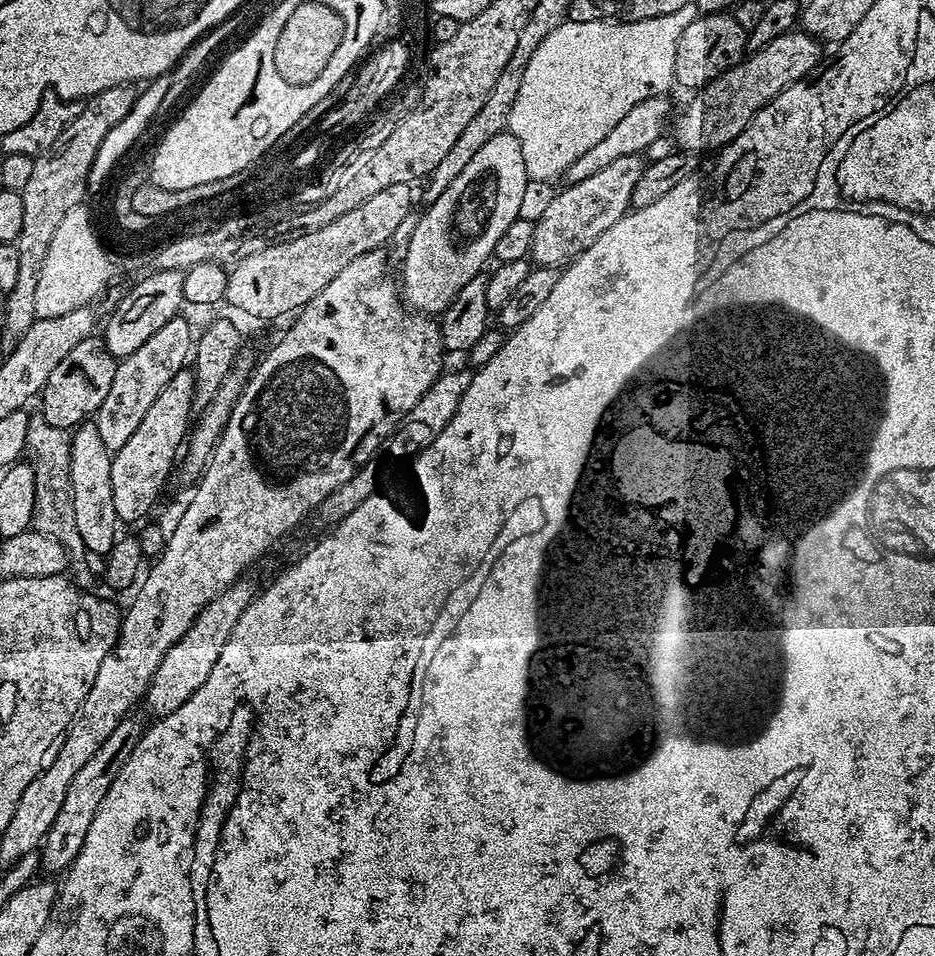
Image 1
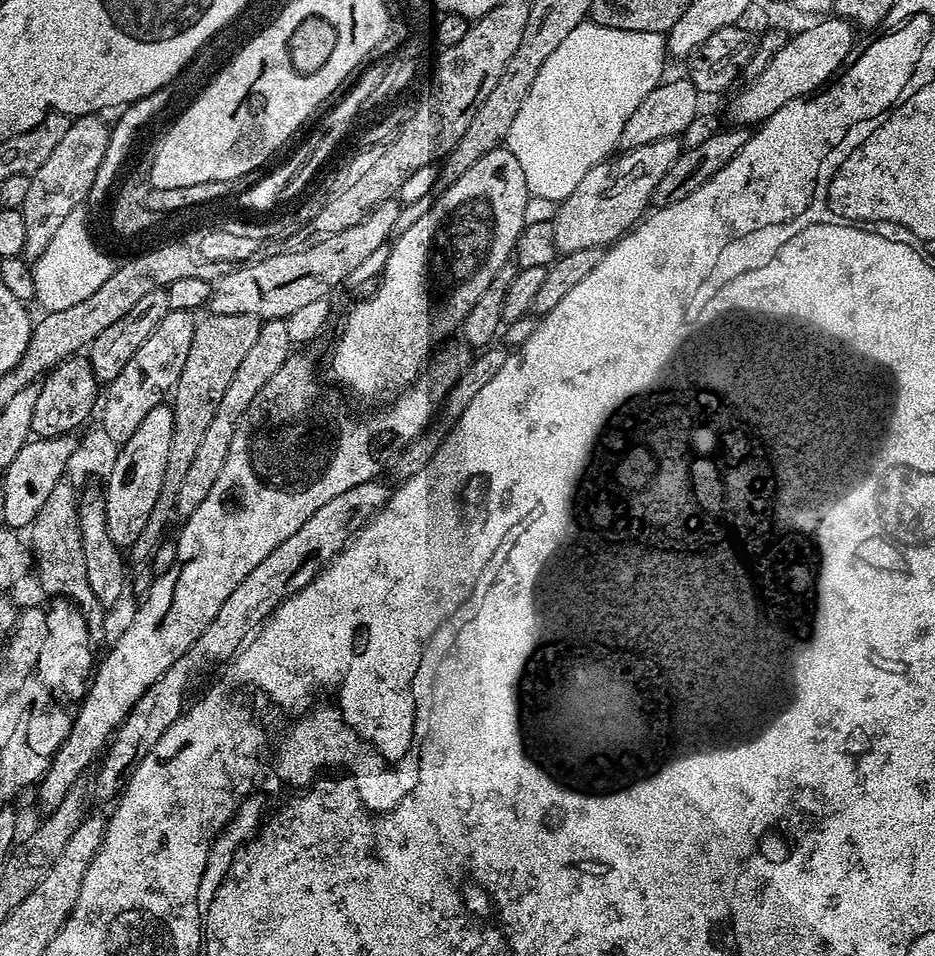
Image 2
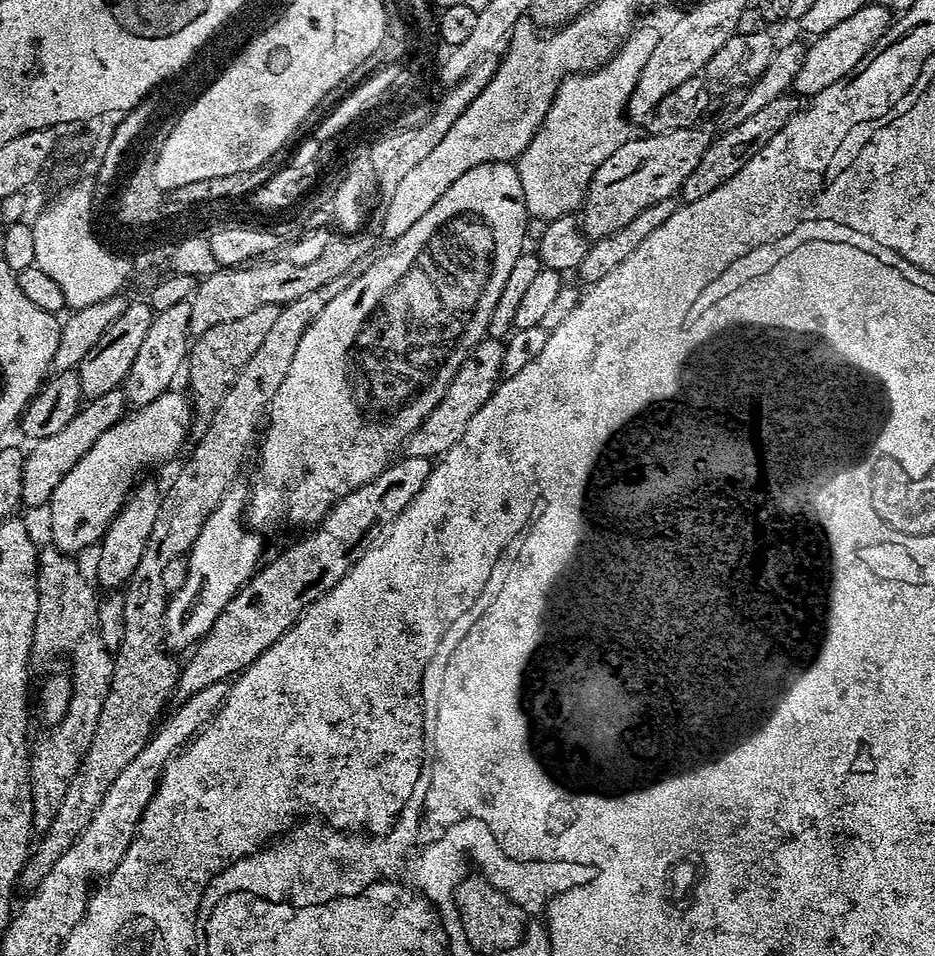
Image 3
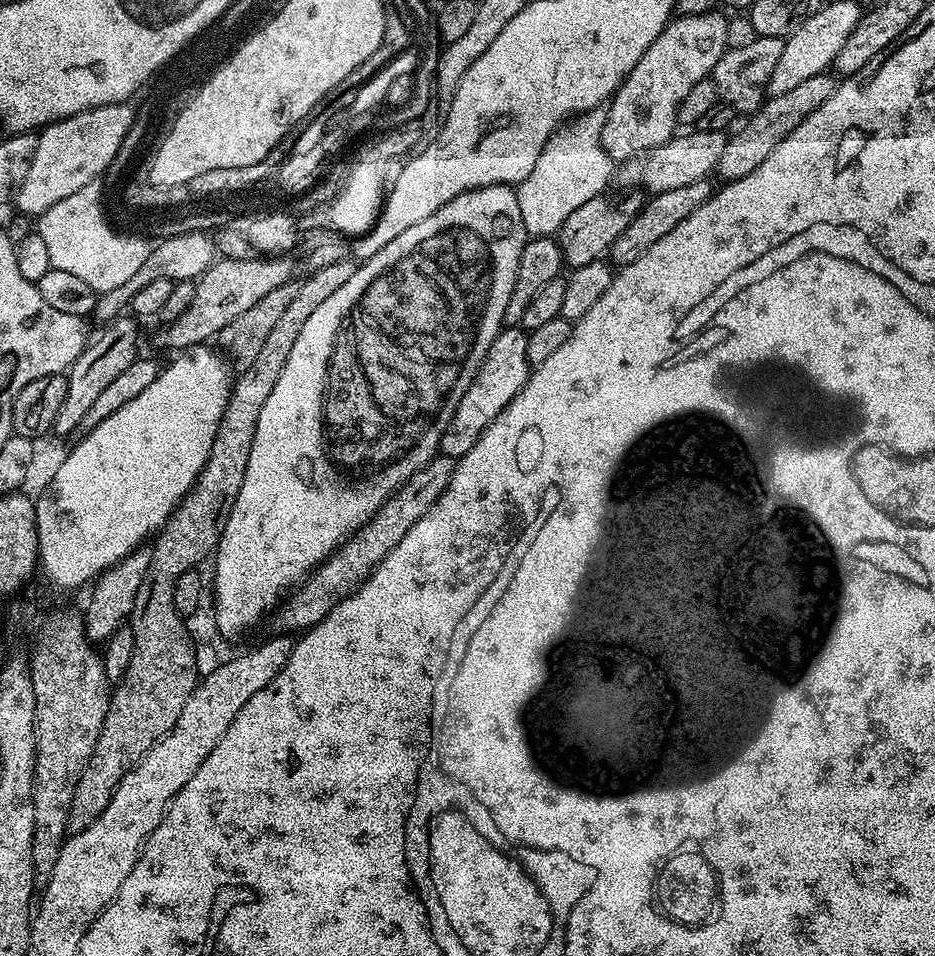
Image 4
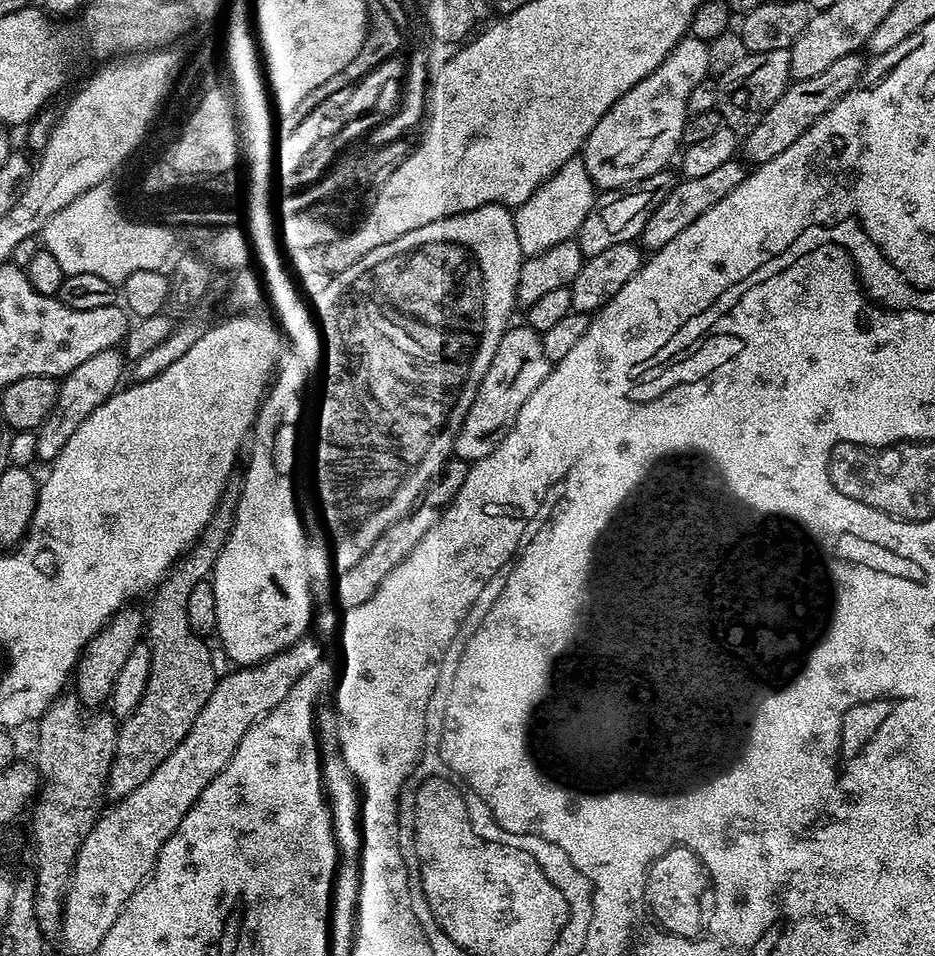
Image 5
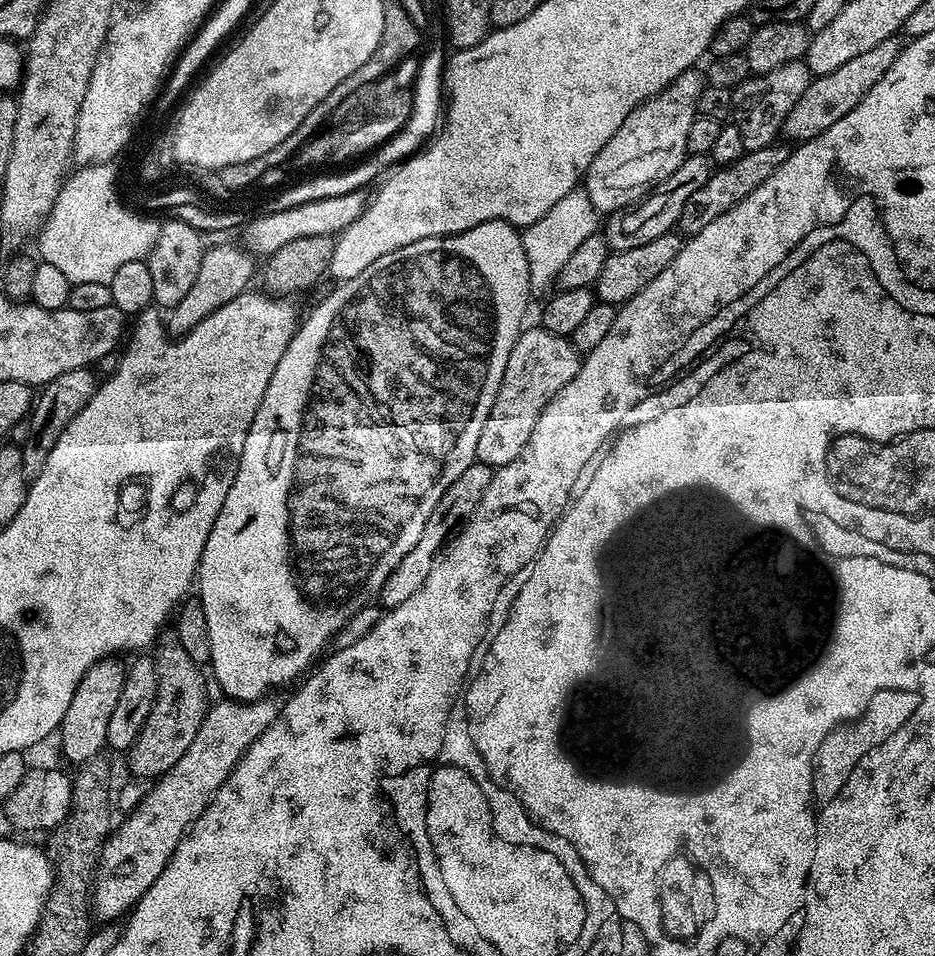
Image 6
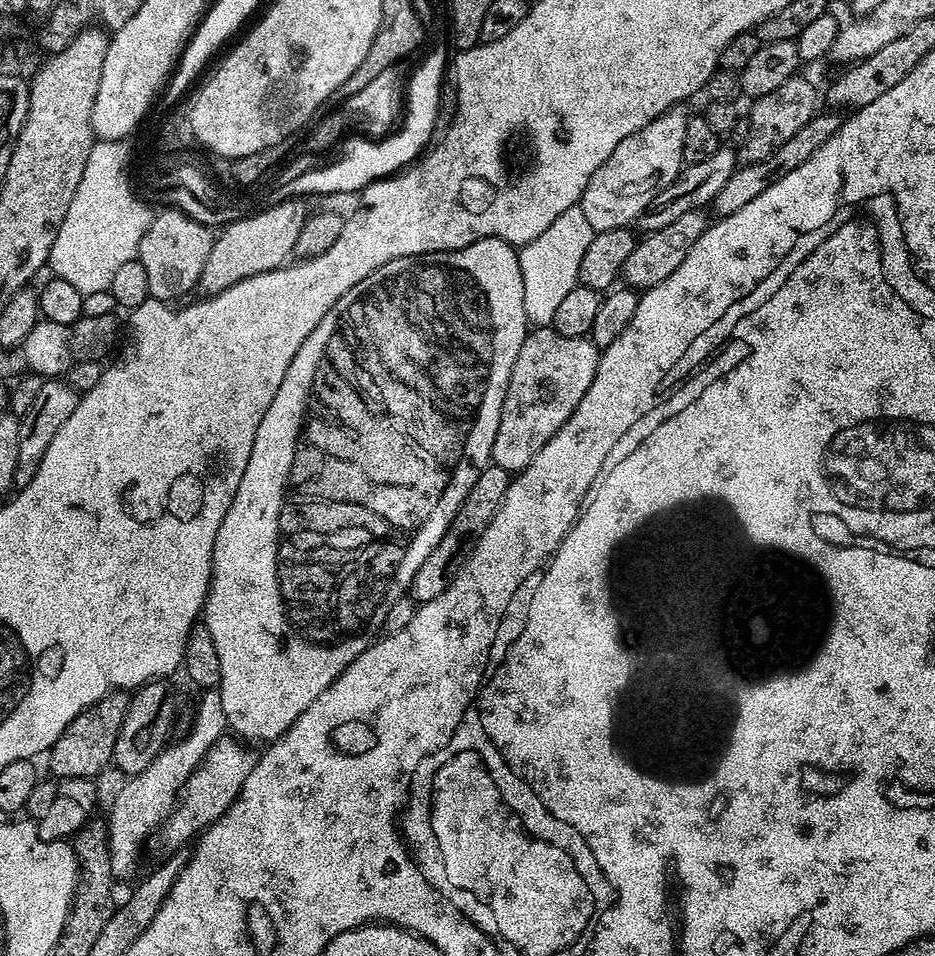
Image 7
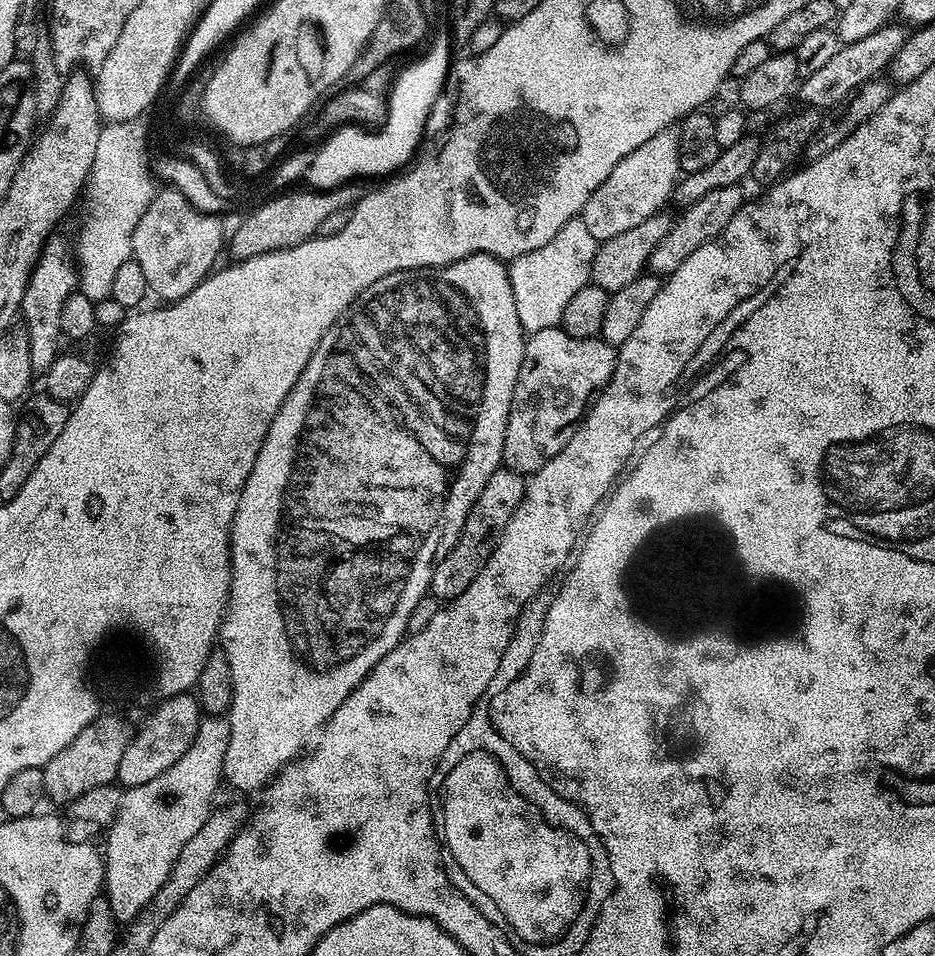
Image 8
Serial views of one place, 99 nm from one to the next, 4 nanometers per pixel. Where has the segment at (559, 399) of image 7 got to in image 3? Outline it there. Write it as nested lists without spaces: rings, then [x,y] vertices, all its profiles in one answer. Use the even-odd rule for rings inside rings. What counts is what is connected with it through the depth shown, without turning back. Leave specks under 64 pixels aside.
[[[485,338],[474,349],[474,354],[462,362],[462,366],[450,382],[442,402],[432,411],[420,429],[410,438],[404,441],[402,448],[409,456],[426,456],[439,458],[454,447],[466,434],[466,426],[474,414],[478,414],[480,407],[486,403],[496,389],[496,385],[502,376],[502,358],[504,357],[505,341],[500,338]]]

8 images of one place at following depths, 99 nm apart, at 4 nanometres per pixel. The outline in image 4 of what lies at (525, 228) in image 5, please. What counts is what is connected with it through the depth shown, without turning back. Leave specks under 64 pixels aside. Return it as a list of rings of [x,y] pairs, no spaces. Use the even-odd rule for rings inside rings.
[[[603,111],[586,112],[557,130],[546,142],[542,154],[538,156],[538,162],[534,162],[534,170],[530,170],[528,177],[518,185],[516,194],[518,210],[522,210],[522,222],[529,237],[555,237],[562,222],[566,222],[566,218],[570,218],[578,206],[601,195],[608,179],[613,179],[614,162],[600,141],[603,125]]]

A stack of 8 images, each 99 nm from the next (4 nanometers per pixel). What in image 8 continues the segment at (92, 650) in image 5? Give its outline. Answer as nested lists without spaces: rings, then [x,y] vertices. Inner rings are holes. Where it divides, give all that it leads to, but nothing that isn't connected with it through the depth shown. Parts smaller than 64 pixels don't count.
[[[102,714],[66,750],[54,754],[50,762],[46,762],[44,769],[44,794],[50,801],[67,806],[74,803],[82,794],[94,790],[96,786],[111,784],[118,774],[118,762],[122,762],[122,754],[126,754],[126,746],[130,739],[130,728],[119,720],[116,714]]]

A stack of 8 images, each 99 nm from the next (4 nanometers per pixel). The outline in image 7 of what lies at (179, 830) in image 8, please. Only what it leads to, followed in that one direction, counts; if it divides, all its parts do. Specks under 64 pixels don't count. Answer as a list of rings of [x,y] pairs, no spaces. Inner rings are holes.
[[[205,689],[199,696],[188,734],[182,740],[167,745],[146,769],[127,777],[112,800],[106,827],[113,877],[120,878],[135,870],[146,838],[151,833],[153,835],[169,816],[190,774],[209,752],[210,746],[216,744],[227,731],[219,689]]]

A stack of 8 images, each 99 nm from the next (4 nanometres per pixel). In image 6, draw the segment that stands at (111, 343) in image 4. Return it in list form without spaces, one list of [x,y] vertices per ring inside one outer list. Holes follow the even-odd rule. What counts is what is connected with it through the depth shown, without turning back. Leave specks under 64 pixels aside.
[[[91,367],[79,368],[78,370],[66,370],[66,374],[58,374],[49,384],[43,385],[35,397],[31,413],[28,417],[29,437],[24,444],[20,445],[22,450],[22,466],[24,473],[30,478],[35,478],[46,466],[50,458],[50,450],[54,450],[54,442],[70,426],[70,422],[90,402],[98,387],[98,376]]]

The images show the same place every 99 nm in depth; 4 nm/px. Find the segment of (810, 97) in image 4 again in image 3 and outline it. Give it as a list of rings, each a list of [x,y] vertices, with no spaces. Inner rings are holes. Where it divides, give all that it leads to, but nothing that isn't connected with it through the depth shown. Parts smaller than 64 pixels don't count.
[[[785,94],[762,106],[762,110],[746,118],[746,122],[738,122],[738,126],[720,132],[702,154],[690,176],[682,182],[678,191],[679,199],[686,204],[698,202],[698,198],[706,198],[710,190],[718,190],[722,182],[734,178],[734,174],[738,174],[738,170],[742,170],[742,166],[746,166],[746,162],[750,162],[750,158],[754,158],[754,154],[758,154],[758,150],[762,150],[762,146],[766,146],[766,142],[770,142],[770,138],[774,138],[774,134],[778,134],[778,130],[782,130],[782,126],[786,126],[786,122],[790,122],[792,115],[801,107],[801,101],[795,95]]]

